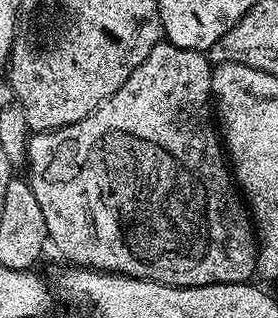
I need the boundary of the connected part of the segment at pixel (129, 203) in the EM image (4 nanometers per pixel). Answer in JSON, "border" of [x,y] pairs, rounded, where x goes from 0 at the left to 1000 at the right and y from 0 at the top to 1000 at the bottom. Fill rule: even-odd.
{"border":[[[576,129],[561,138],[561,151],[547,151],[547,164],[532,164],[518,201],[504,201],[504,214],[489,214],[489,226],[475,226],[475,239],[460,239],[460,252],[446,252],[446,264],[432,264],[432,277],[417,292],[410,292],[388,314],[374,314],[374,327],[360,327],[345,336],[345,343],[302,377],[288,377],[273,390],[245,390],[212,409],[158,409],[104,425],[94,453],[86,547],[108,575],[119,613],[129,616],[129,629],[144,642],[147,660],[158,664],[158,704],[173,704],[176,770],[183,777],[198,774],[198,780],[209,783],[245,821],[252,821],[241,827],[317,849],[367,849],[378,862],[453,862],[464,874],[507,874],[514,887],[572,887],[594,899],[745,899],[748,893],[806,893],[809,887],[899,887],[903,877],[917,871],[928,843],[928,764],[921,758],[921,726],[906,708],[906,689],[892,670],[888,651],[878,645],[874,626],[863,619],[860,601],[849,594],[849,575],[835,557],[831,538],[820,531],[820,509],[806,494],[802,450],[791,443],[788,425],[784,434],[770,425],[770,396],[755,387],[755,358],[763,371],[763,299],[755,292],[759,230],[763,198],[730,160],[680,157],[676,151],[633,151],[604,129]]]}

